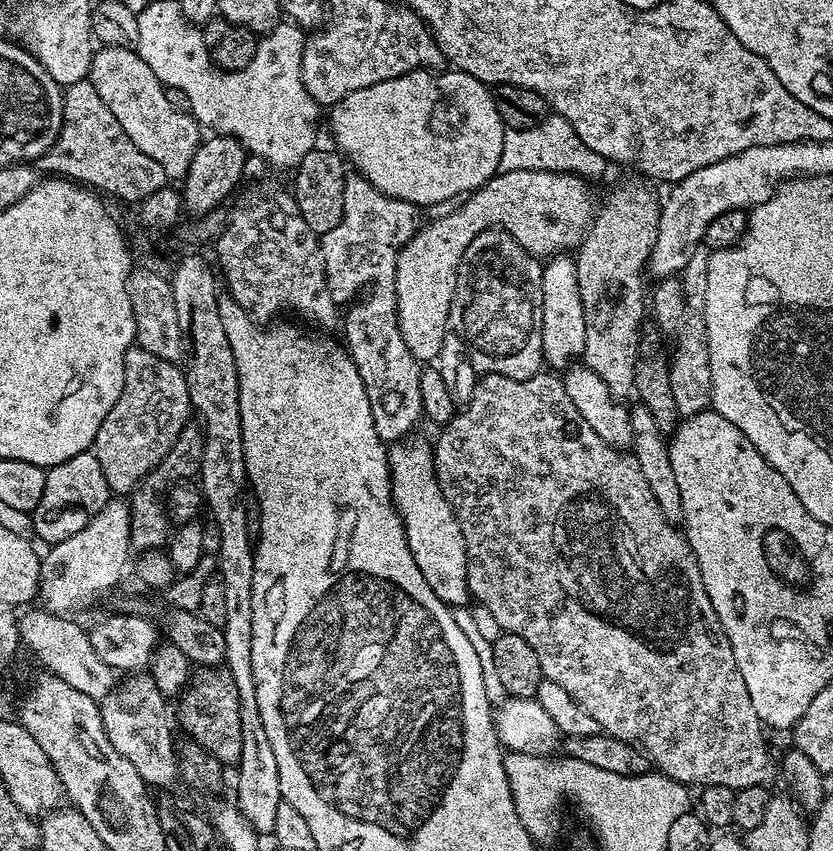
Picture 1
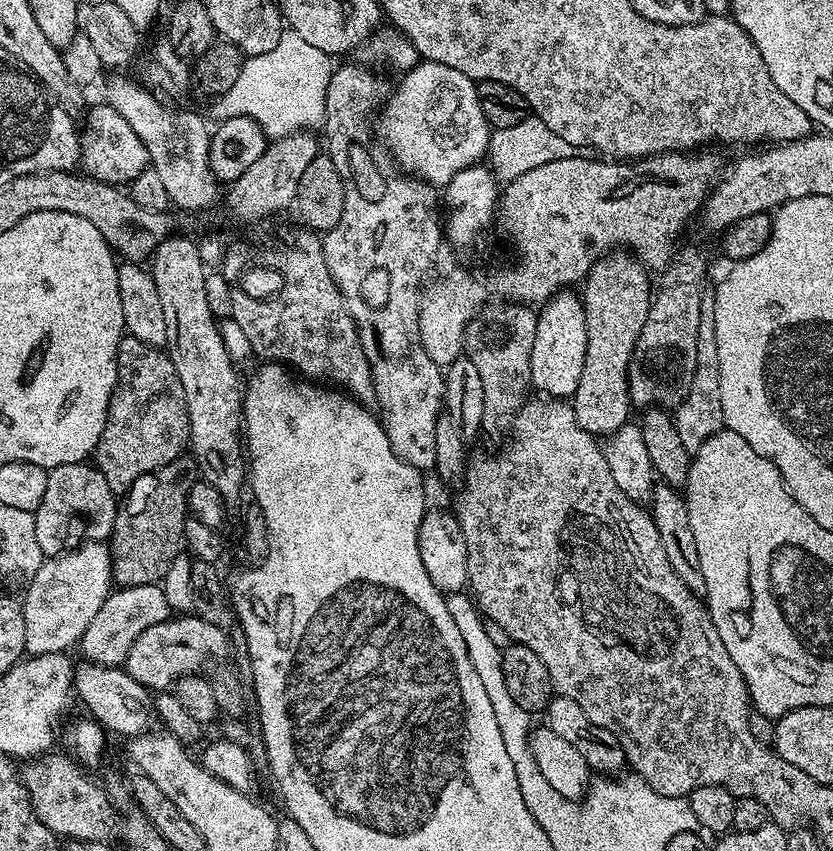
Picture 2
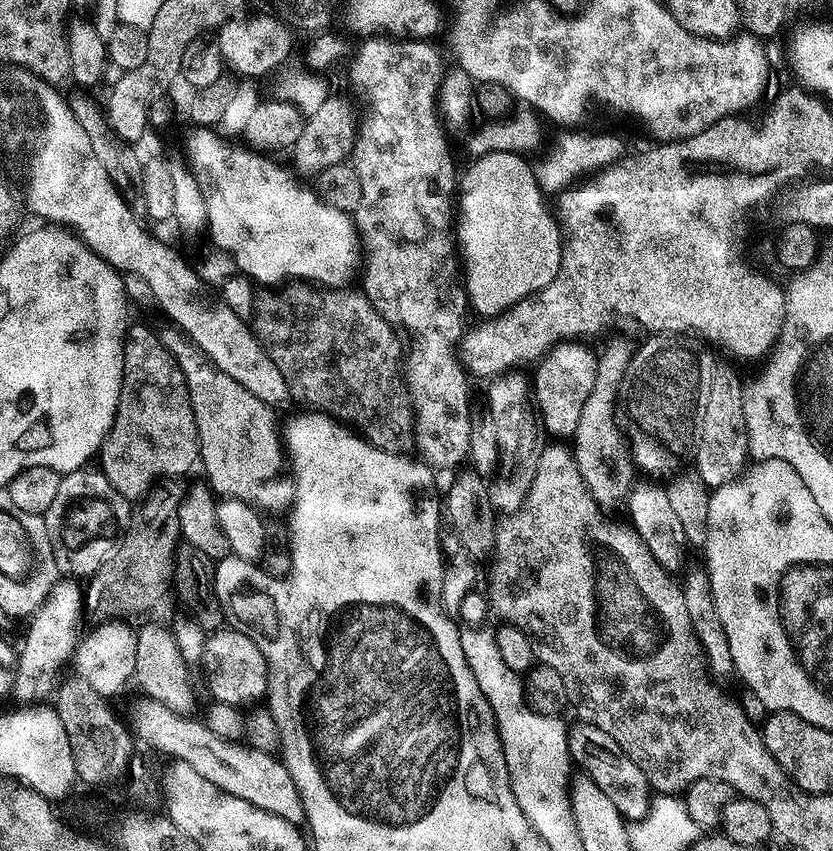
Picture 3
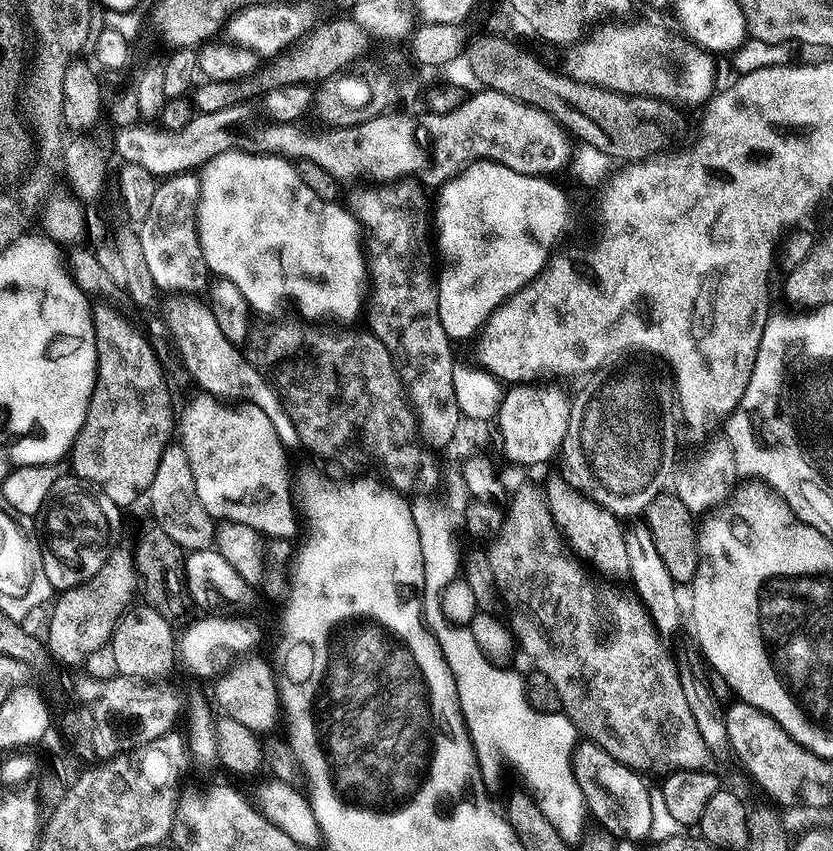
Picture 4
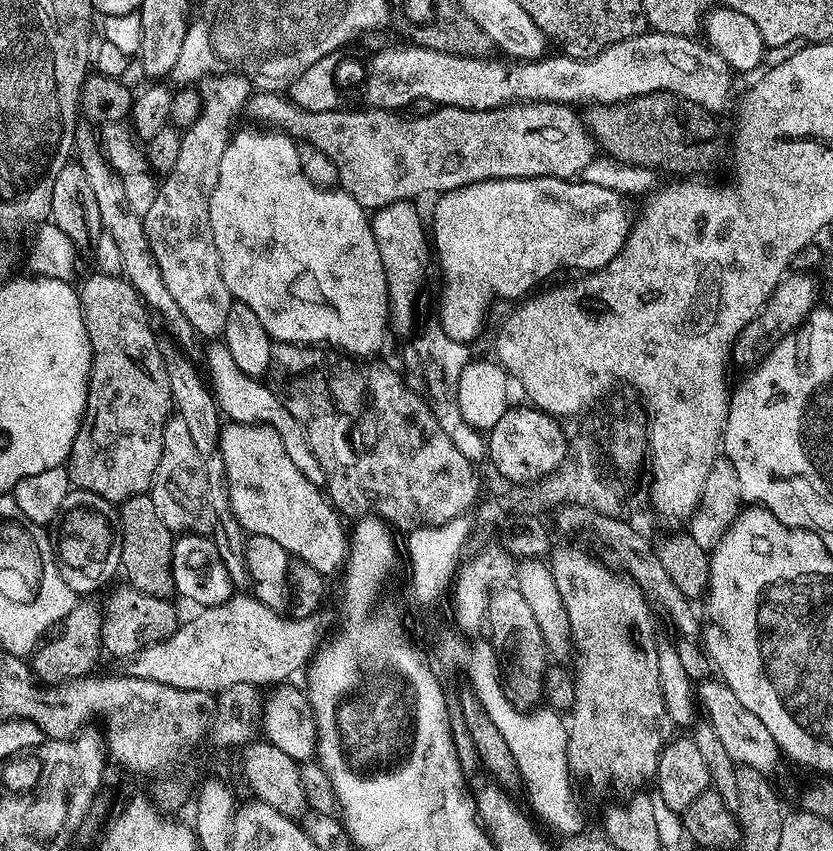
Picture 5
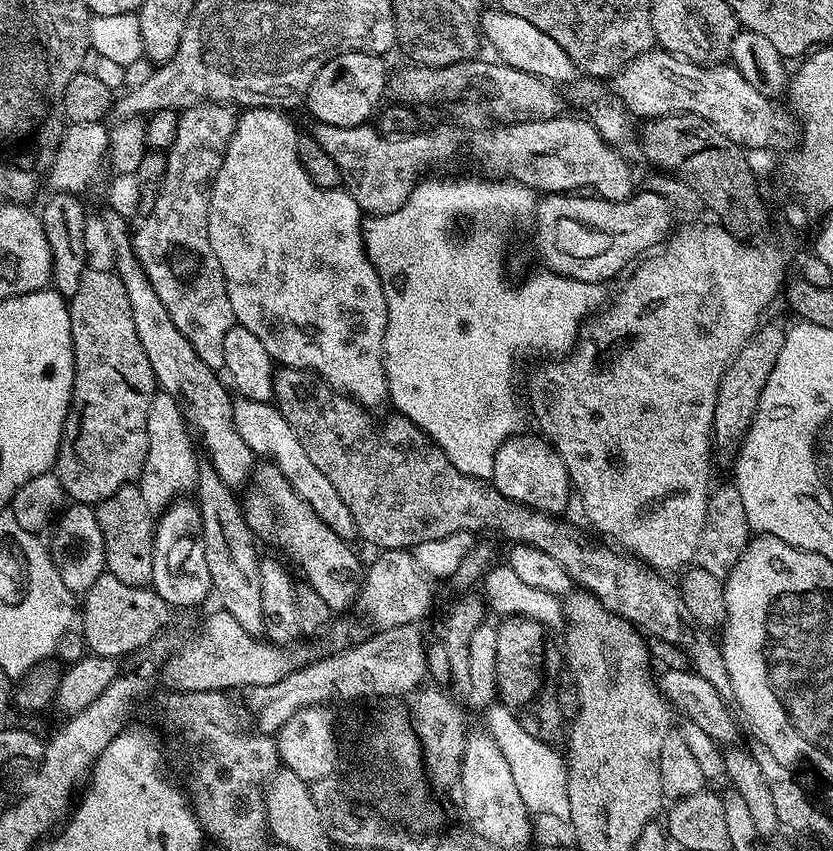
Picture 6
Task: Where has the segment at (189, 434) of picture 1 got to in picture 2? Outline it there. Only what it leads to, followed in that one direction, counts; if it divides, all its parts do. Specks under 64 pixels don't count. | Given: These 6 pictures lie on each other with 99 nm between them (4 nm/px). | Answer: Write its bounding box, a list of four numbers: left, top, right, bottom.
[110,455,198,587]

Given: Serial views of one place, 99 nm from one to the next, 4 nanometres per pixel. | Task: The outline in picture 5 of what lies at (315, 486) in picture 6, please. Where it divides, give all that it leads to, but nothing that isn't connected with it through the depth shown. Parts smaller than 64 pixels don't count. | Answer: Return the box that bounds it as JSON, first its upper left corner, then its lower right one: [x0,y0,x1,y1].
[206,342,325,486]

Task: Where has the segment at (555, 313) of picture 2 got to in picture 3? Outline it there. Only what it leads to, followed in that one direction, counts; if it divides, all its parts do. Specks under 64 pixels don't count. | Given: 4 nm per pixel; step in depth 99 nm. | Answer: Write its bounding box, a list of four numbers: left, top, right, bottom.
[534,340,597,438]

